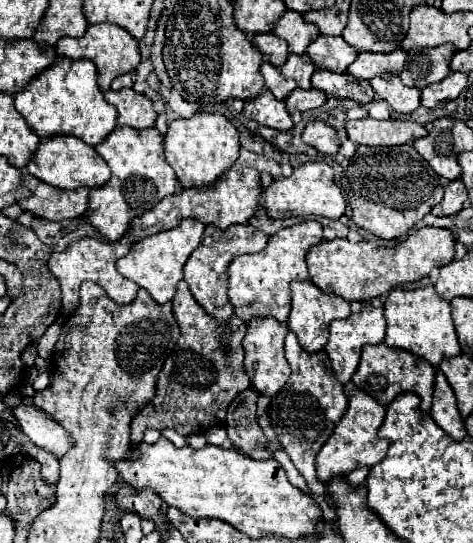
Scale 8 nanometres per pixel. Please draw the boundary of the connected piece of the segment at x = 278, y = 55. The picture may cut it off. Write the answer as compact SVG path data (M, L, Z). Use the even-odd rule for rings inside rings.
M259 33L253 37L253 45L261 49L263 55L267 55L269 63L273 67L281 67L285 61L287 61L287 55L289 55L289 47L283 39L279 39L277 35L273 33Z

